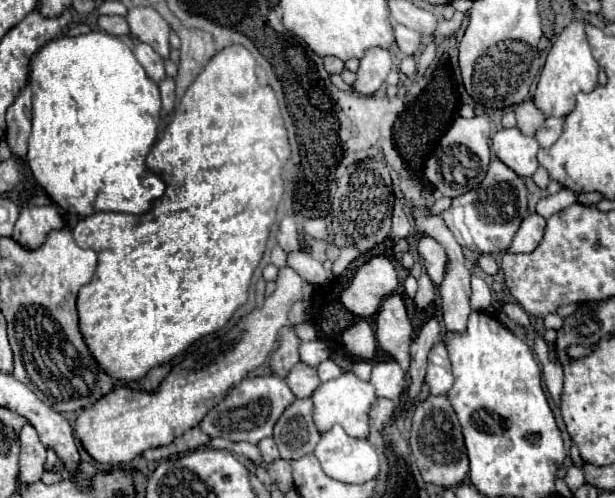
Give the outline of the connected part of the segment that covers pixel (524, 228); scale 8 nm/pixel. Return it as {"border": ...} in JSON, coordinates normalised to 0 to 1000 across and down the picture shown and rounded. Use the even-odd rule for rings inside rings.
{"border":[[[859,432],[846,460],[839,464],[836,480],[833,480],[833,492],[826,496],[826,508],[865,508],[881,476],[885,476],[885,460],[888,460],[888,440],[878,436],[878,432]]]}

